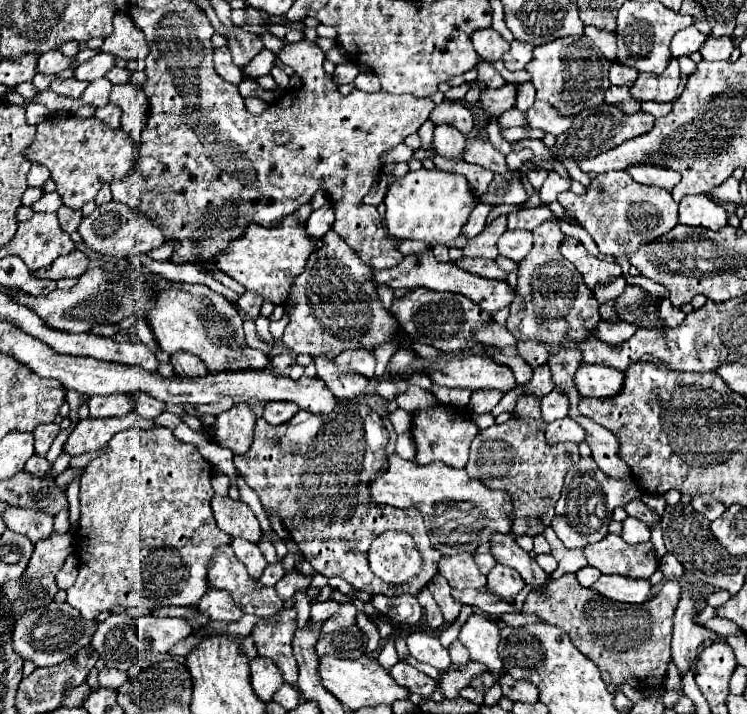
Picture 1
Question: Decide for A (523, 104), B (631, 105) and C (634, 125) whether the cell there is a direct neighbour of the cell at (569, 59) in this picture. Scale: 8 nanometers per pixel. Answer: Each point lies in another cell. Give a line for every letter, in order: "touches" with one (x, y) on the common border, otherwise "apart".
A: touches (534, 89)
B: touches (605, 92)
C: touches (588, 109)

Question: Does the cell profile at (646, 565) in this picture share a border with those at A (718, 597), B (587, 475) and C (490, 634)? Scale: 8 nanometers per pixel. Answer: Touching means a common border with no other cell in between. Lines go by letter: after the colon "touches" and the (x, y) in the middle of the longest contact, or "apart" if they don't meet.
A: apart
B: touches (597, 541)
C: apart

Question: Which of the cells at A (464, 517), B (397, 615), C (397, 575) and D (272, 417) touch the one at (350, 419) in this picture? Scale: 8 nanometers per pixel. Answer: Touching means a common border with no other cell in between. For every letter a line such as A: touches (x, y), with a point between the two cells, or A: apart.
A: touches (396, 506)
B: touches (395, 595)
C: touches (415, 546)
D: touches (281, 423)

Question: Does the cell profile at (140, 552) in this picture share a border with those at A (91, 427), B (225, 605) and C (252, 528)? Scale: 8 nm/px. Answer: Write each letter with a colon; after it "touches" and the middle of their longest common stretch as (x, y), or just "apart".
A: touches (127, 429)
B: touches (201, 598)
C: touches (215, 519)

